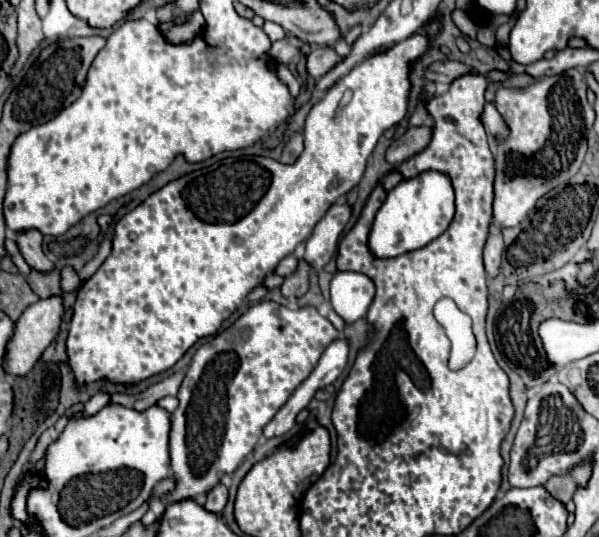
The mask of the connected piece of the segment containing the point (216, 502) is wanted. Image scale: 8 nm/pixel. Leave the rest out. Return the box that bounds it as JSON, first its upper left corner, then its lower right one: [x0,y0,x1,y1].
[204,485,228,513]

